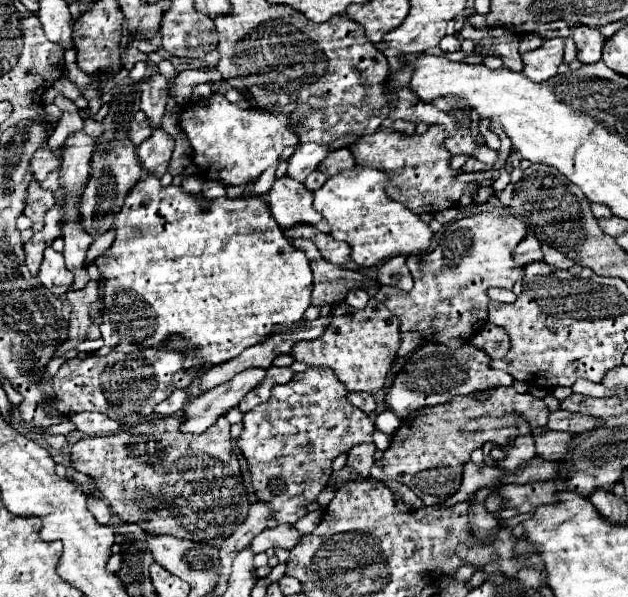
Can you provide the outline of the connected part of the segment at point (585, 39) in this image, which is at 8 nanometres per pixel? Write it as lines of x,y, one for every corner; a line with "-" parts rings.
575,27
573,39
575,39
575,45
577,45
577,59
583,65
591,65
591,63
601,61
601,51
603,51
605,39
599,33
599,29

